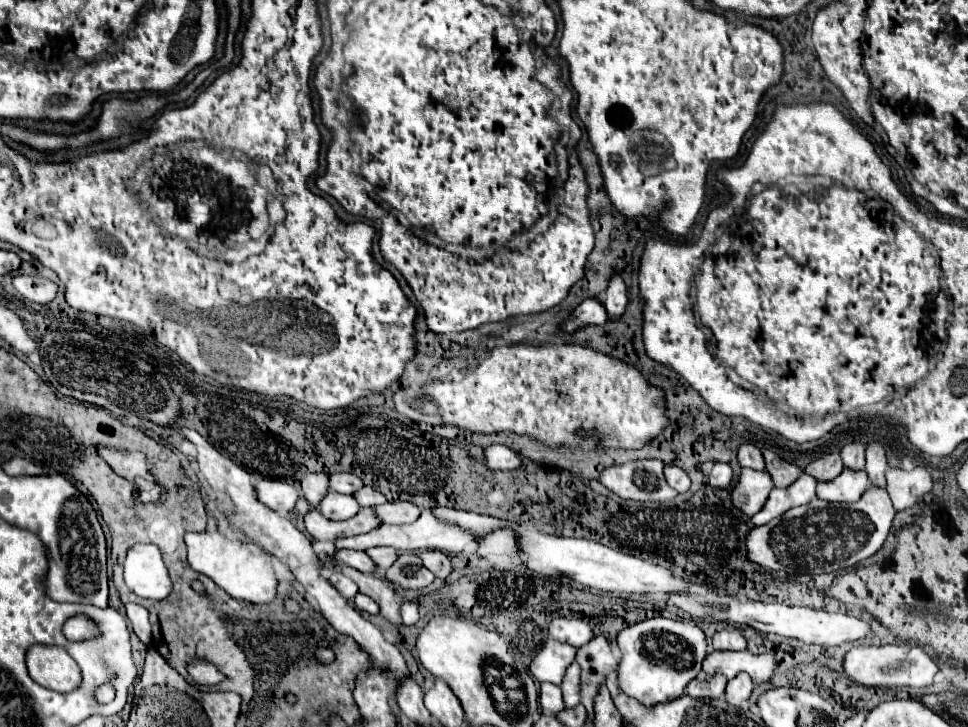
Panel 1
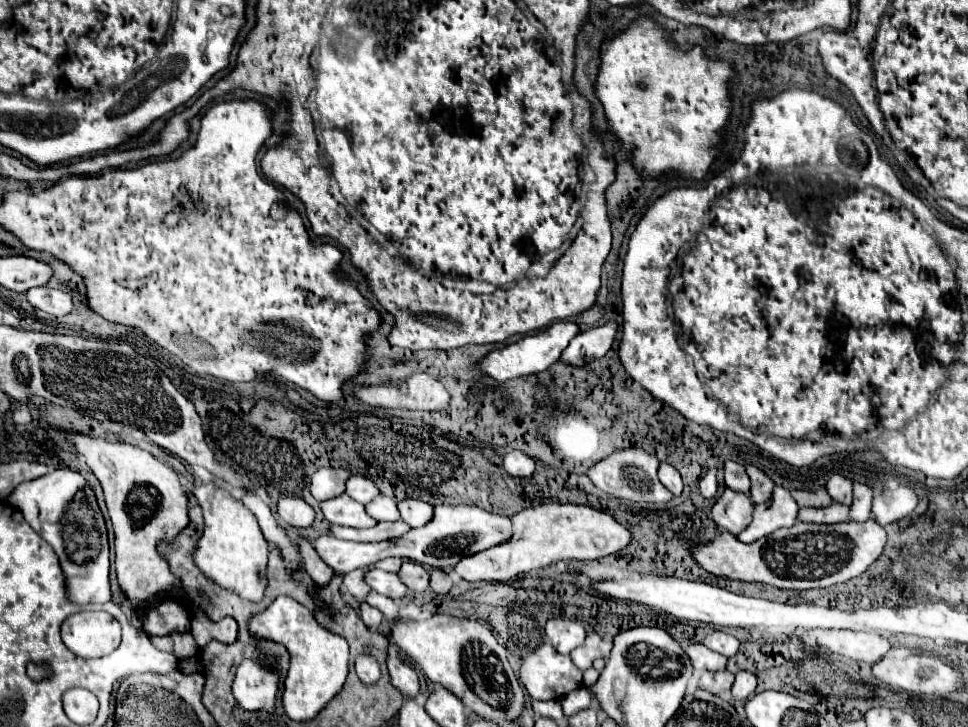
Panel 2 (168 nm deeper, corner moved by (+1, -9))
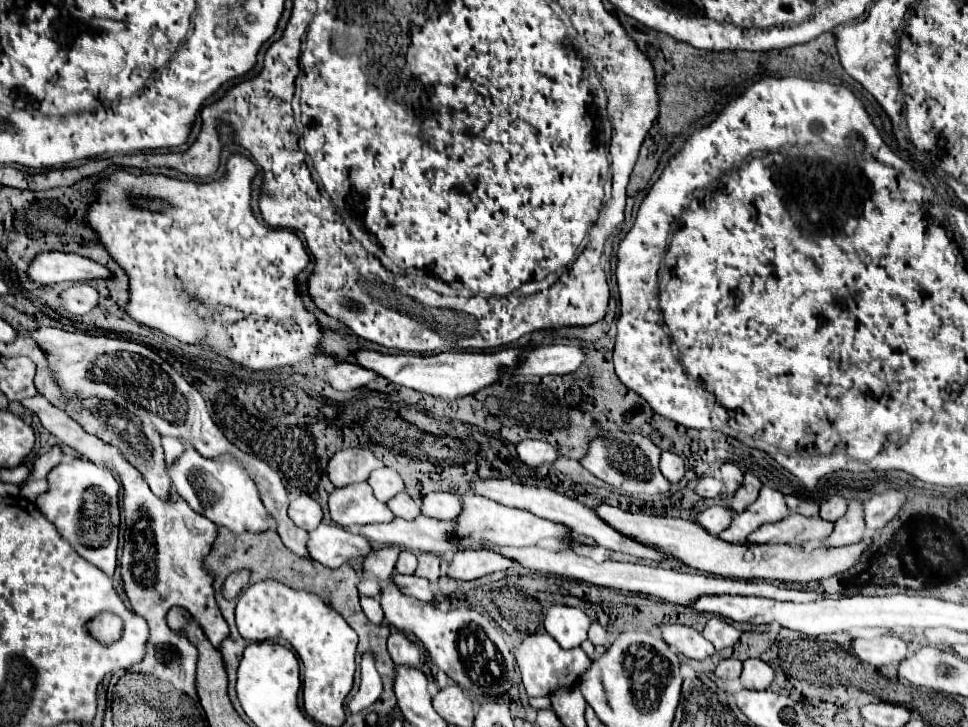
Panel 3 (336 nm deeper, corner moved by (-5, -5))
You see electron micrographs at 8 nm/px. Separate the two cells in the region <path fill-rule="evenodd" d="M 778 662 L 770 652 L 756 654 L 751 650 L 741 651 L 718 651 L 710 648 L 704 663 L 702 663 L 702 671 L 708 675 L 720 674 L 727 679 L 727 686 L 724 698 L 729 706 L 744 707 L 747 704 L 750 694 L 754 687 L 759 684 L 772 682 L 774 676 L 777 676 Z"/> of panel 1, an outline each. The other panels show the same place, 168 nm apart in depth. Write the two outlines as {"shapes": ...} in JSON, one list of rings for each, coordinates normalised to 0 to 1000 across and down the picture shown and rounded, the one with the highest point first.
{"shapes":[[[[733,891],[725,923],[731,928],[744,927],[756,937],[762,927],[772,924],[780,944],[798,938],[803,930],[804,911],[795,897],[781,900],[776,894],[742,895]]],[[[772,924],[762,927],[756,937],[751,937],[748,960],[753,971],[769,972],[772,968],[775,955],[780,942]]]]}

